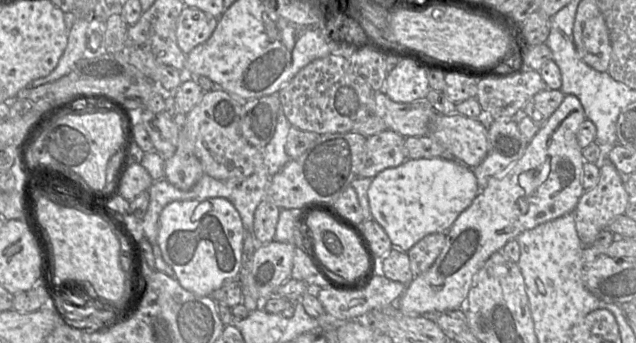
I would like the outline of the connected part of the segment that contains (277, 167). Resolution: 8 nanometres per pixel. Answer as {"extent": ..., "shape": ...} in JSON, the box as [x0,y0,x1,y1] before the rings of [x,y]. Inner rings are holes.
{"extent":[263,105,291,177],"shape":[[[280,105],[274,135],[263,148],[264,166],[270,177],[278,173],[290,160],[286,153],[286,142],[290,127],[291,124],[283,113]]]}

